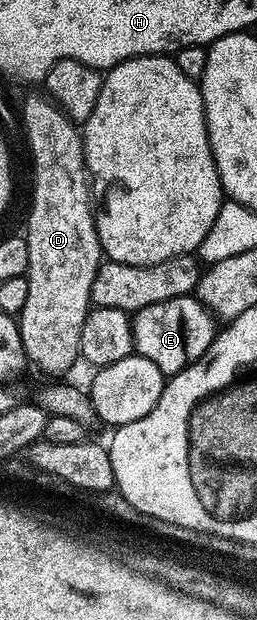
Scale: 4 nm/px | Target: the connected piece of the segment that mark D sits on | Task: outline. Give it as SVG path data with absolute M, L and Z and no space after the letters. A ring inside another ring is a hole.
M38 94L27 95L21 112L19 108L25 138L29 141L29 154L33 157L33 207L23 231L29 261L25 278L27 300L19 315L19 325L26 359L49 374L61 374L72 368L73 361L78 361L79 336L91 309L93 285L103 261L103 251L97 235L95 206L91 201L91 179L85 168L82 131L48 97Z

